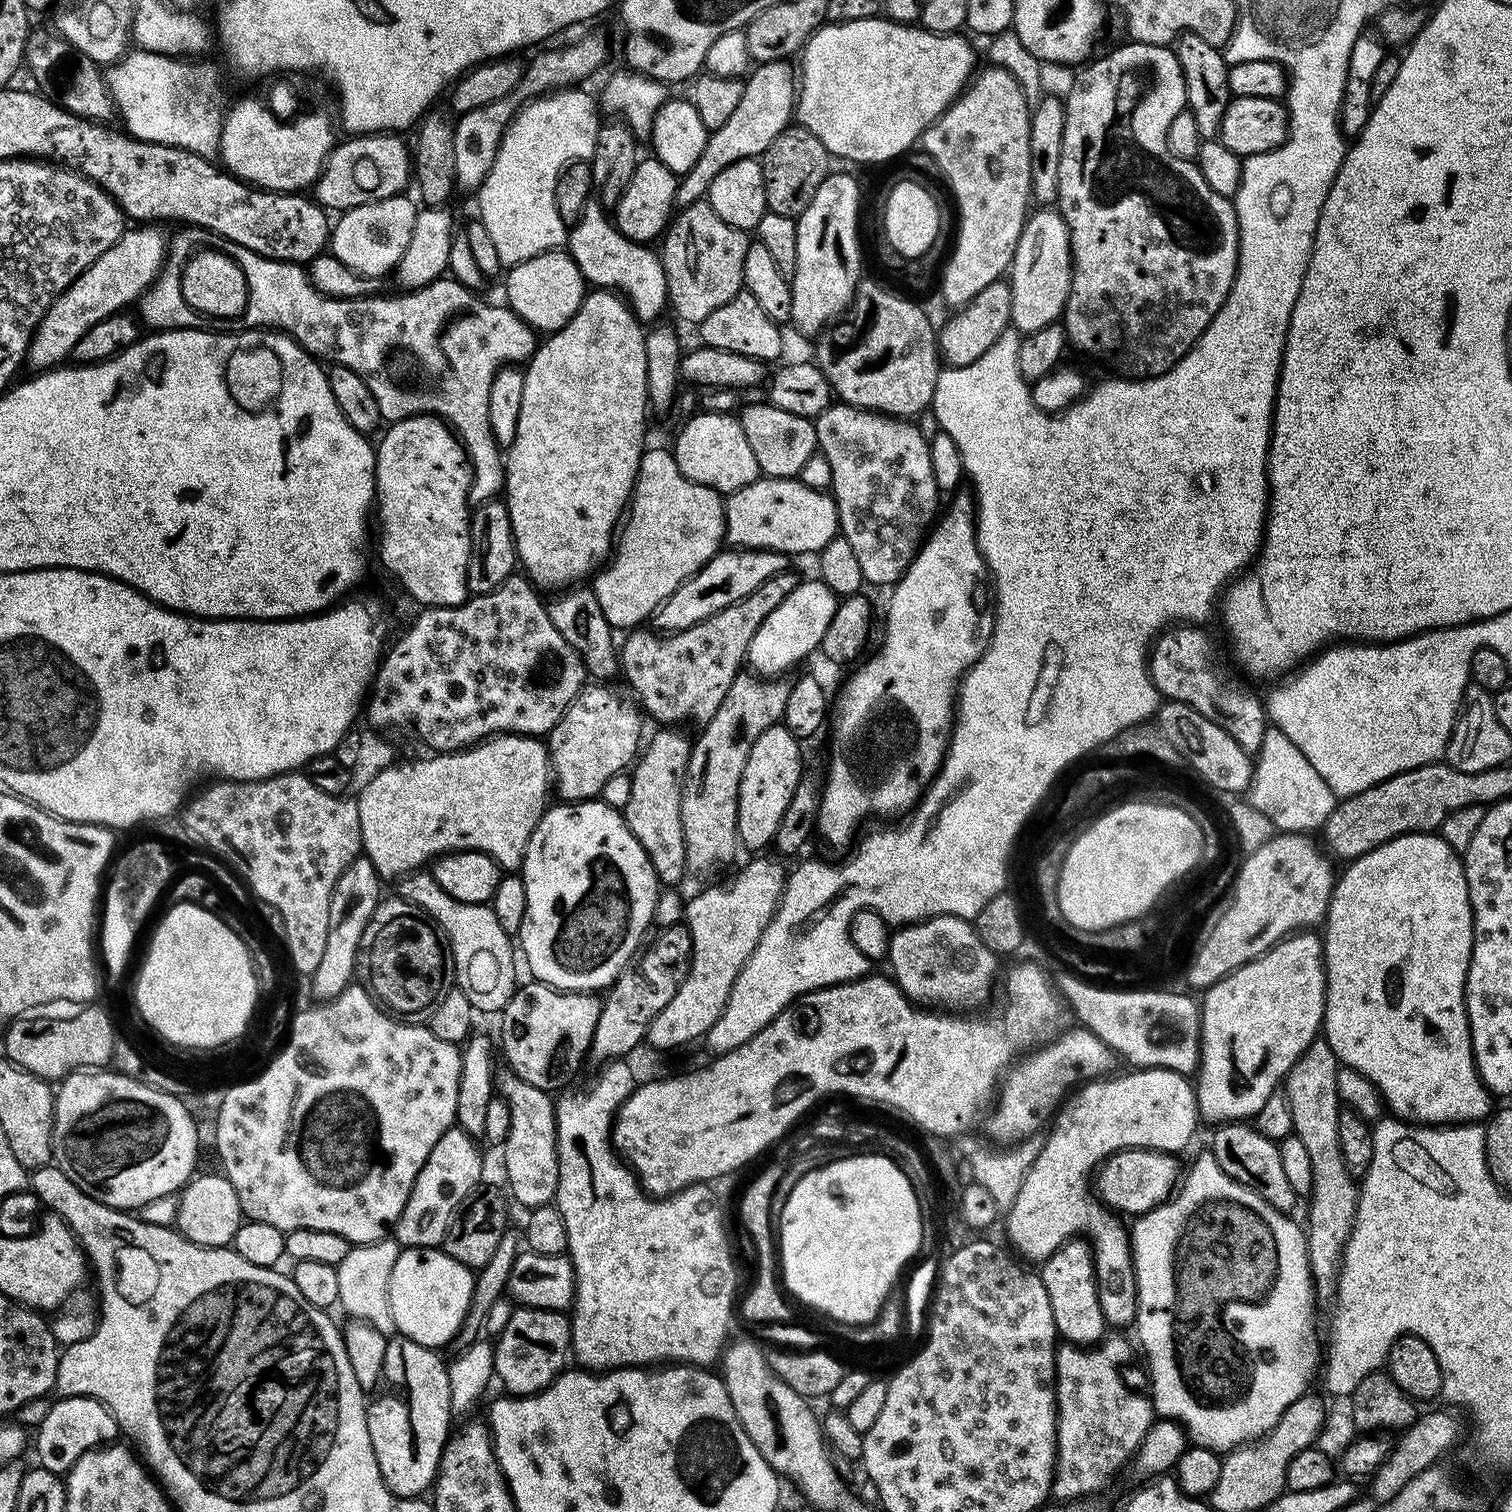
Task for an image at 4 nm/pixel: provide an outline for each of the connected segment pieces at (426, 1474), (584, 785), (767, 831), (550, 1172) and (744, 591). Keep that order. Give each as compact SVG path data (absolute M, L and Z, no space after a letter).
M393 1335L386 1346L382 1377L383 1383L388 1383L393 1392L367 1405L374 1458L378 1458L378 1470L395 1496L423 1497L433 1487L436 1471L440 1469L444 1445L454 1424L448 1364L440 1355L435 1348Z
M592 682L581 688L546 737L554 792L560 795L557 797L561 801L579 802L599 797L607 780L625 771L641 751L641 709L631 699L623 700L614 689L608 687L612 686Z
M783 723L770 726L754 742L742 782L738 786L738 834L740 844L748 848L764 848L773 843L776 831L786 814L786 806L794 798L794 790L802 783L800 776L801 741L790 734Z
M511 1070L505 1071L505 1076L498 1080L498 1092L503 1097L505 1103L509 1108L509 1132L502 1145L502 1152L504 1152L504 1172L508 1175L508 1188L507 1191L512 1191L511 1199L524 1207L524 1210L531 1210L534 1208L540 1208L543 1204L551 1204L555 1201L556 1191L558 1190L558 1158L556 1157L556 1106L553 1097L549 1093L543 1092L538 1086L530 1086L530 1082L522 1082L522 1078L518 1078L511 1072Z
M759 548L721 550L712 557L711 562L702 565L689 580L682 582L682 586L678 586L678 590L674 590L674 594L670 594L670 598L666 598L666 602L656 609L654 621L656 620L657 626L655 627L664 634L686 630L698 621L710 618L710 614L718 614L718 610L726 610L726 606L746 599L750 593L758 590L758 586L762 586L762 582L766 582L766 578L774 578L779 572L785 571L789 564L789 557L783 552L761 552Z

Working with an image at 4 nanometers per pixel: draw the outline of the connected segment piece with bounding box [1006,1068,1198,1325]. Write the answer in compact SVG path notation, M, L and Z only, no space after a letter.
M1142 1068L1126 1072L1125 1076L1113 1075L1111 1078L1087 1081L1063 1101L1062 1107L1055 1113L1052 1133L1043 1141L1041 1152L1025 1174L1022 1188L1006 1213L1008 1236L1013 1244L1011 1247L1025 1261L1049 1260L1069 1240L1086 1238L1096 1262L1096 1289L1100 1295L1102 1314L1109 1325L1131 1325L1135 1321L1136 1271L1132 1265L1132 1241L1126 1224L1124 1228L1125 1221L1100 1203L1090 1181L1100 1165L1123 1148L1154 1148L1180 1154L1191 1142L1198 1123L1196 1089L1187 1075L1164 1068Z

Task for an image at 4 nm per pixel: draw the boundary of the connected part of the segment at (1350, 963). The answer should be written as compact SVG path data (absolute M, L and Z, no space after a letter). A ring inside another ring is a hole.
M1416 832L1413 836L1399 836L1387 840L1382 846L1351 861L1345 868L1348 869L1344 873L1342 871L1339 873L1336 886L1332 890L1332 901L1328 903L1328 914L1323 925L1324 932L1322 931L1325 972L1323 1039L1328 1041L1330 1050L1334 1050L1337 1061L1343 1067L1358 1070L1358 1074L1366 1074L1366 1078L1370 1078L1370 1082L1384 1099L1387 1111L1395 1119L1421 1126L1459 1126L1483 1121L1493 1111L1494 1097L1480 1081L1472 1053L1470 1026L1466 1022L1461 1023L1460 1028L1452 1025L1456 1012L1458 1014L1464 1012L1464 987L1472 953L1472 907L1466 886L1463 859L1440 835ZM1452 1080L1469 1080L1472 1088L1466 1089L1455 1100L1452 1097Z

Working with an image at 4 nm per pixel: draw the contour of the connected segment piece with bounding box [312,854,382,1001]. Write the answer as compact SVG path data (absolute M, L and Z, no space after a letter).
M361 854L354 862L350 862L350 866L346 866L346 870L342 870L342 876L338 878L338 882L334 886L334 894L330 898L330 934L326 938L326 950L322 953L322 962L318 962L318 970L315 970L312 978L312 989L316 993L320 993L323 1001L342 994L342 990L353 983L354 977L357 975L362 934L382 899L380 884L382 884L382 877L376 873L367 856Z

